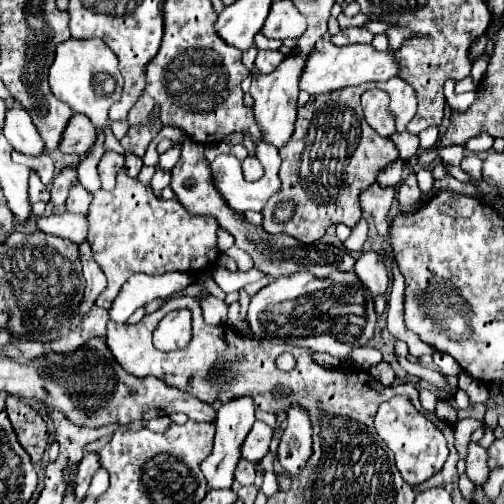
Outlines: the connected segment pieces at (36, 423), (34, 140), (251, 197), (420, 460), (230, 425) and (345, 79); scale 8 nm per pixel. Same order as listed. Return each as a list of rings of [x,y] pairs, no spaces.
[[[7,395],[7,415],[15,429],[17,441],[29,453],[29,457],[33,459],[33,465],[41,463],[43,453],[49,445],[47,423],[33,407],[29,407],[23,399],[17,399],[13,395]]]
[[[13,99],[13,103],[9,105],[9,109],[5,113],[3,135],[21,153],[39,155],[43,151],[43,139],[35,127],[35,123],[31,121],[29,111],[25,111],[25,107],[21,107],[17,103],[17,99]]]
[[[259,143],[257,149],[255,149],[255,153],[257,153],[257,159],[259,159],[259,161],[263,163],[263,167],[265,167],[263,179],[259,179],[259,181],[255,181],[255,183],[245,181],[245,177],[243,177],[243,173],[241,173],[241,161],[239,161],[237,157],[233,157],[233,155],[219,155],[219,157],[213,161],[213,165],[211,165],[211,175],[213,175],[215,187],[217,187],[219,195],[225,199],[225,203],[227,203],[229,207],[233,207],[233,211],[241,211],[241,213],[247,211],[247,209],[251,209],[251,211],[261,211],[263,205],[267,203],[267,199],[281,189],[281,181],[279,181],[279,177],[277,177],[279,161],[281,161],[281,159],[279,159],[279,155],[277,155],[277,149],[269,147],[267,143]]]
[[[393,397],[391,401],[381,403],[381,407],[375,415],[375,429],[377,429],[379,437],[387,443],[387,447],[395,453],[397,469],[407,483],[423,483],[425,479],[429,479],[443,467],[443,463],[449,455],[447,443],[445,443],[445,437],[441,435],[441,431],[429,419],[425,419],[409,403],[407,397]]]
[[[239,397],[221,405],[217,413],[217,421],[215,421],[215,425],[221,427],[221,433],[215,435],[213,453],[201,463],[201,471],[211,489],[231,489],[235,481],[237,463],[241,461],[241,443],[245,441],[245,435],[251,431],[253,423],[255,423],[255,407],[253,407],[251,397]]]
[[[321,39],[307,59],[299,87],[309,95],[321,95],[367,81],[387,81],[391,77],[397,77],[397,71],[399,71],[399,63],[395,61],[395,53],[391,49],[377,51],[373,45],[337,47],[329,39]]]

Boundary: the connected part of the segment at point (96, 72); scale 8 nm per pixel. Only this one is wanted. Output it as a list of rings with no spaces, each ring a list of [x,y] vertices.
[[[69,39],[57,45],[55,61],[49,69],[51,93],[71,105],[75,113],[87,115],[99,129],[109,127],[109,109],[119,101],[123,91],[123,77],[117,69],[117,55],[101,39]]]

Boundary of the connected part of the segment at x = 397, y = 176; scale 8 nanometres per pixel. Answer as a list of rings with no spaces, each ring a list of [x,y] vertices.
[[[395,159],[393,163],[389,163],[385,169],[379,171],[377,181],[381,185],[397,185],[401,181],[401,171],[403,171],[403,161]]]

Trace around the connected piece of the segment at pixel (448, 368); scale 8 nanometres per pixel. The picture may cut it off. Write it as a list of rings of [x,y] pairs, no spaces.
[[[435,351],[433,353],[433,361],[439,367],[439,371],[443,375],[447,375],[447,377],[457,377],[457,373],[461,373],[461,365],[451,355],[445,355],[445,353]]]

